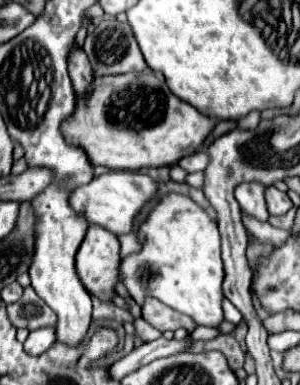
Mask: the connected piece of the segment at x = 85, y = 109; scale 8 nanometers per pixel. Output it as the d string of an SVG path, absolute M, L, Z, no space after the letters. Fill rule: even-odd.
M145 68L143 72L129 72L121 76L97 76L93 80L93 88L89 96L83 100L77 98L77 108L73 112L73 120L65 124L65 136L73 144L81 144L85 148L93 166L107 166L113 170L139 170L139 168L161 168L173 166L181 158L195 154L201 150L205 140L215 130L217 118L205 116L195 106L179 100L167 86L163 74Z

